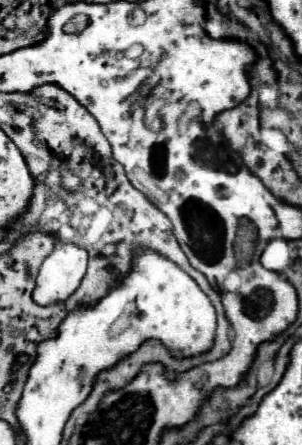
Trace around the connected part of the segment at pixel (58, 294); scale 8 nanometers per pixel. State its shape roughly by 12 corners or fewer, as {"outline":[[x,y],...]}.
{"outline":[[58,244],[42,262],[32,300],[58,304],[76,292],[88,254]]}

